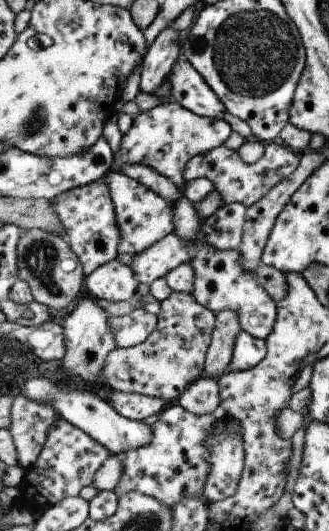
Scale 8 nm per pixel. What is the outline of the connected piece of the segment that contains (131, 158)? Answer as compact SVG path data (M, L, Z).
M171 100L141 112L135 118L132 127L123 134L122 145L115 155L112 171L122 172L121 168L127 164L144 164L172 179L184 190L188 183L185 173L189 162L196 155L205 154L222 146L230 133L226 121L195 115L179 102Z

